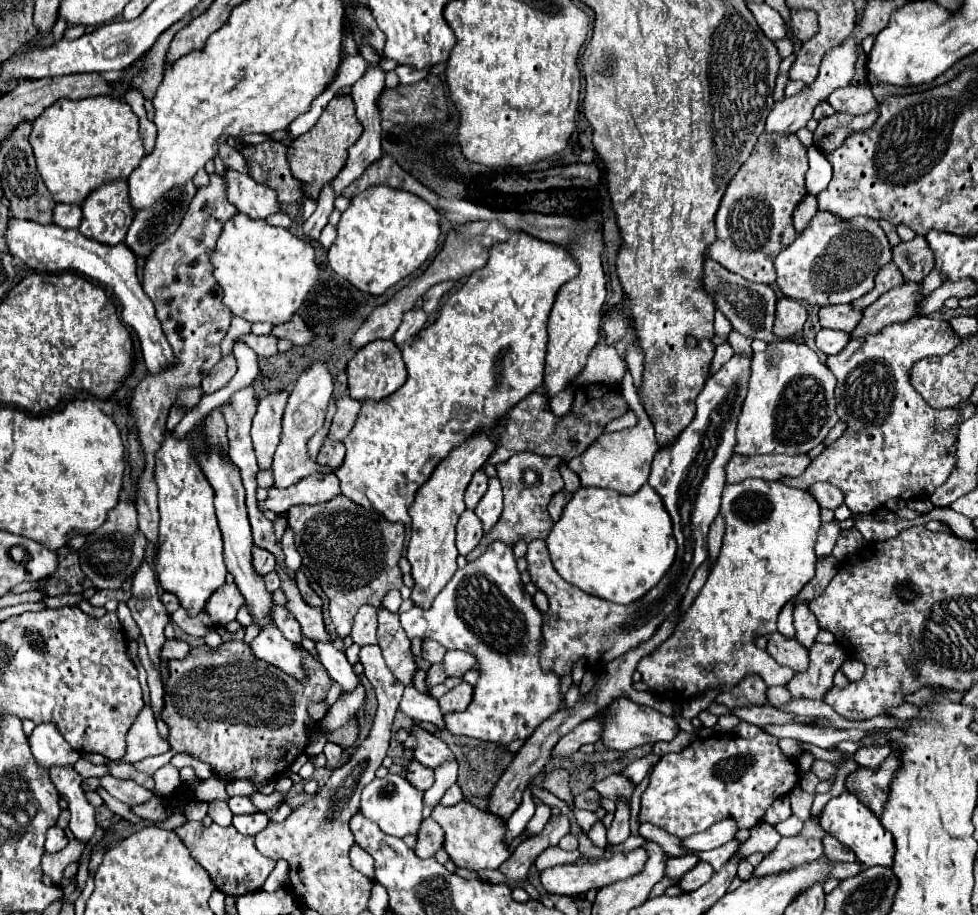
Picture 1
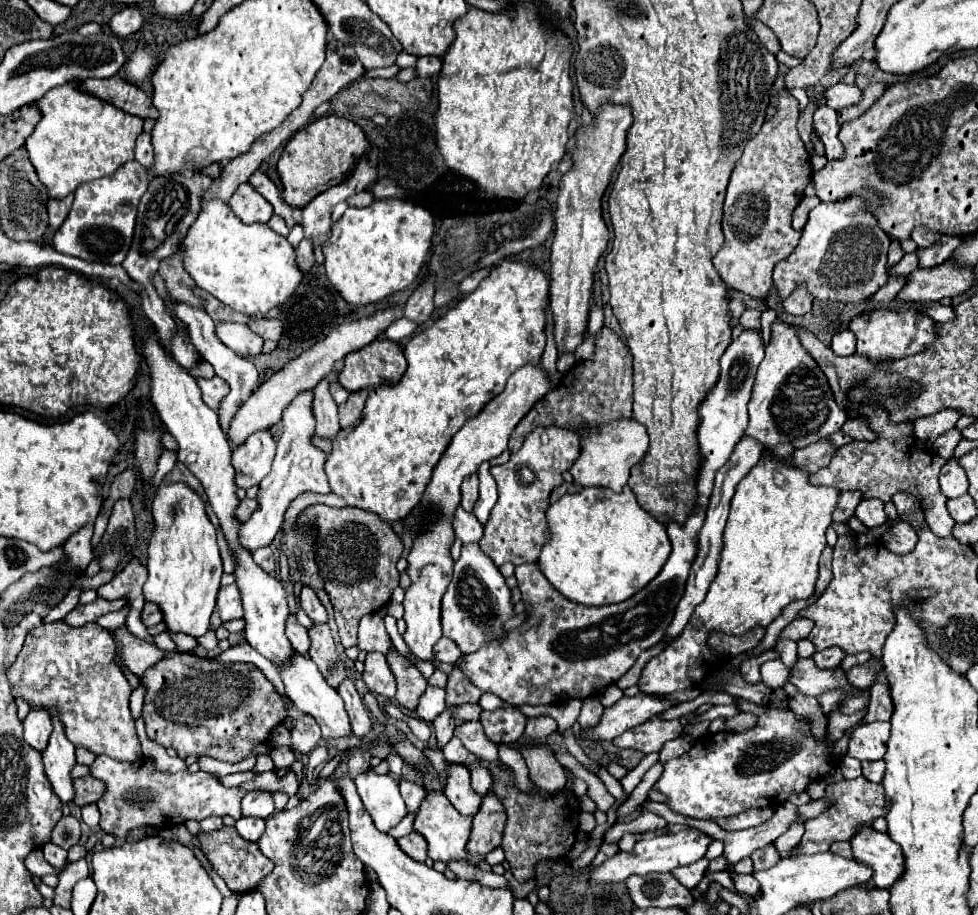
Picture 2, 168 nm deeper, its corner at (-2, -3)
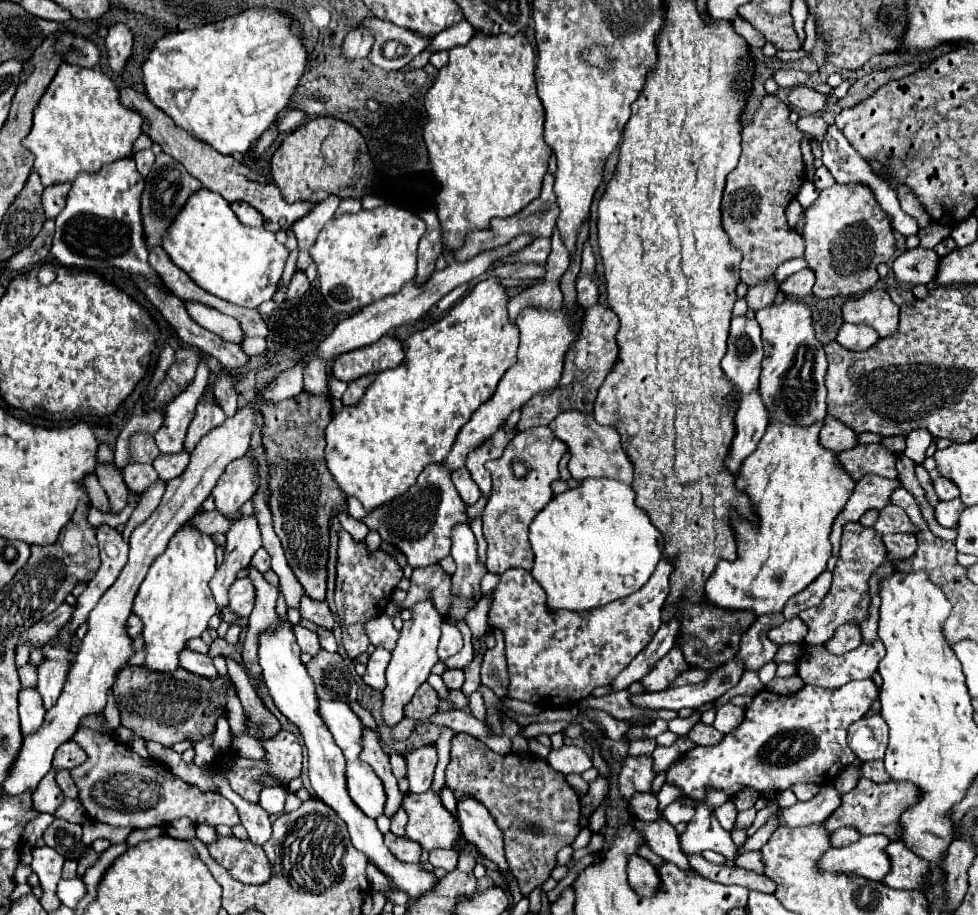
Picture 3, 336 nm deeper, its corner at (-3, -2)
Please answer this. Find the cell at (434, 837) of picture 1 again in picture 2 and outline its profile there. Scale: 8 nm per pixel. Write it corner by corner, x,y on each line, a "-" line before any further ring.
411,832
411,834
403,836
403,838
397,838
397,844
409,858
413,858
417,862
427,860
427,842
417,832

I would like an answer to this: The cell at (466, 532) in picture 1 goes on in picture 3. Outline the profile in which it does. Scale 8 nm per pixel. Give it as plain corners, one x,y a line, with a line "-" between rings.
438,463
428,465
406,495
396,497
392,503
370,511
362,521
370,529
376,529
384,541
396,545
408,557
408,563
412,567
428,567
438,565
440,559
450,555
452,527
468,523
468,515
464,501
450,481
448,469
444,467
444,463

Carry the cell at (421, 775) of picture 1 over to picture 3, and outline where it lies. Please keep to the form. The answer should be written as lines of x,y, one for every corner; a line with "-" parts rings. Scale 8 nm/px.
400,807
398,811
396,811
396,815
392,817
392,833
394,835
398,835
398,837
402,837
402,835
406,835
404,833
404,829
406,829
406,823
408,823
408,815
406,815
406,811
404,811
404,807

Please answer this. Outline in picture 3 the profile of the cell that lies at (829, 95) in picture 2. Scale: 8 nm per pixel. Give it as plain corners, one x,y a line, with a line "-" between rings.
800,85
800,87
792,89
788,101
790,101
790,107
804,109
808,113
820,113
826,107
826,103
828,103
828,95
826,93
818,93
812,87

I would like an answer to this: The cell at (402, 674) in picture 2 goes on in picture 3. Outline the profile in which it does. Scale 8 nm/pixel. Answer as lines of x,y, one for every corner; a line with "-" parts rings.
424,683
412,697
412,703
408,703
408,707
404,707
406,717
412,717
412,719
428,719
436,711
438,711
438,699
436,699
436,691
430,687
430,683

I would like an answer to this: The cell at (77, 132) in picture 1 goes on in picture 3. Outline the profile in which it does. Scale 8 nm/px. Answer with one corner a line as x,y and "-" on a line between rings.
62,63
50,87
42,95
38,107
34,109
34,125
32,131
24,137
24,147
34,153
34,171
40,175
42,185
50,187
56,183
72,183
80,173
100,171
102,165
114,163
118,159
130,157
134,149
134,141
142,133
142,117
120,105
118,89
112,79
100,69
84,69
76,65

